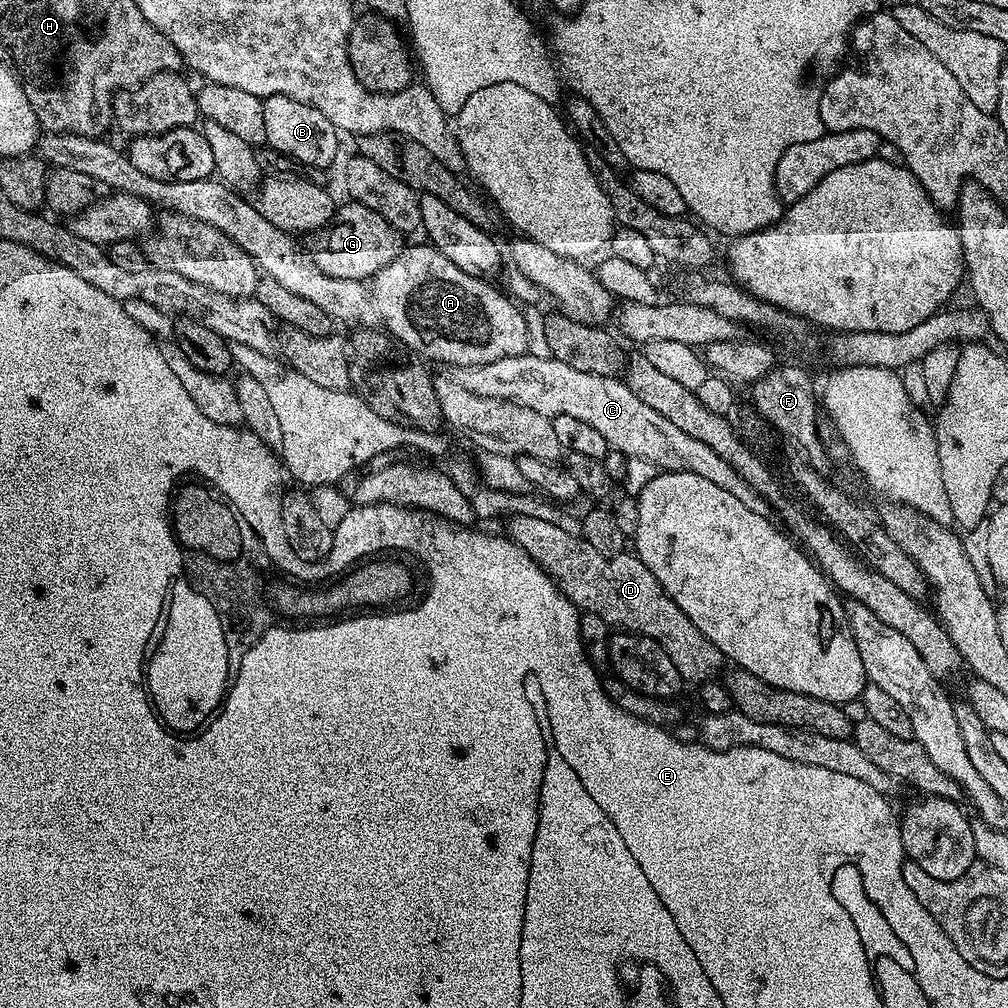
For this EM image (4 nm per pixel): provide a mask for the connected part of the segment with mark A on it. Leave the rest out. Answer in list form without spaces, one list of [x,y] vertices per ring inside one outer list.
[[[431,243],[416,244],[412,249],[407,249],[399,259],[386,266],[379,274],[372,277],[370,281],[370,291],[372,298],[376,302],[376,310],[382,320],[386,320],[387,326],[392,330],[391,335],[401,340],[408,348],[413,348],[420,357],[425,361],[437,360],[440,364],[457,364],[460,370],[473,368],[474,366],[482,366],[486,362],[498,362],[498,358],[506,358],[507,356],[523,356],[529,351],[528,348],[528,320],[523,316],[521,305],[517,303],[511,295],[498,292],[496,289],[488,285],[487,279],[471,276],[462,270],[458,270],[458,266],[454,266],[454,262],[450,262],[450,258],[446,258],[446,254],[442,254],[437,248],[432,247]]]

